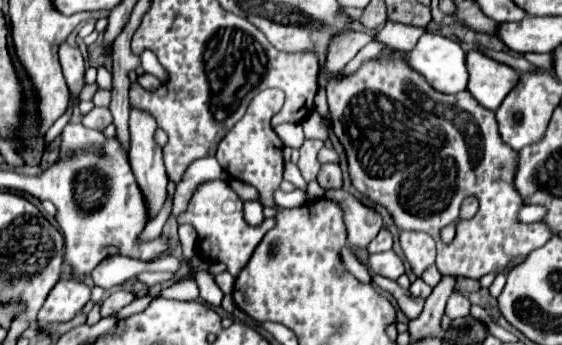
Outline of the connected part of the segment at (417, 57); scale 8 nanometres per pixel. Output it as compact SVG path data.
M426 32L412 50L404 50L400 54L406 60L406 64L410 64L414 70L418 70L434 90L438 90L442 94L456 94L466 90L466 82L468 82L466 52L454 40L444 38L442 34Z

